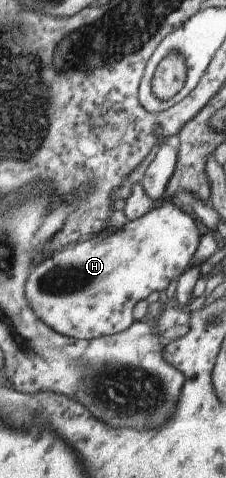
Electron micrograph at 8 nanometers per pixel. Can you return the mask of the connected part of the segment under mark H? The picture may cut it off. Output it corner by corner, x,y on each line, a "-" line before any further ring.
162,200
151,211
148,211
143,217
138,217
134,220
128,220
128,222
121,227
121,229
108,228
105,232
92,236
88,240
81,240
80,242
68,245
65,249
55,252
52,257
46,259
40,259
36,262
35,266
31,269
29,277
27,277
25,285
25,297
29,301
33,313
39,317
39,321
43,321
47,327
51,327
53,331
57,333
74,337
75,339
90,340
93,338
108,336
111,334
119,333
128,327
133,325
132,309
137,305
141,299
146,299
153,291
161,291
167,289
167,286
173,279
177,279
179,275
183,275
191,261
193,261
193,255
199,247
199,241
201,241
202,234
199,233
199,224
194,223
195,219
191,215
185,213
180,208
172,204
170,200

